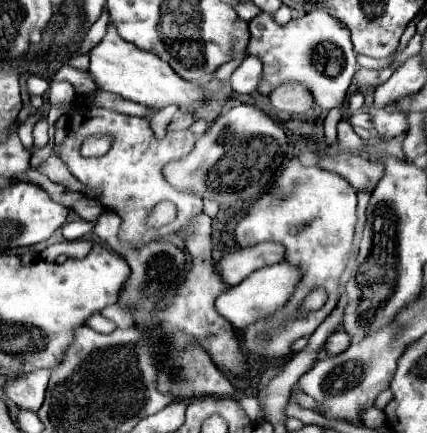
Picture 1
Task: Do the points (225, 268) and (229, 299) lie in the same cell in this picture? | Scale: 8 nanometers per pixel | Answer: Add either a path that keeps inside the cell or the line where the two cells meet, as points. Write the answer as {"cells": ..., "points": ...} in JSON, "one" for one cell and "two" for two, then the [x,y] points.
{"cells":"two","points":[[227,287],[240,284],[240,282],[242,280],[245,280],[252,272],[255,272],[260,268],[265,268],[266,266],[279,264],[283,261]]}

